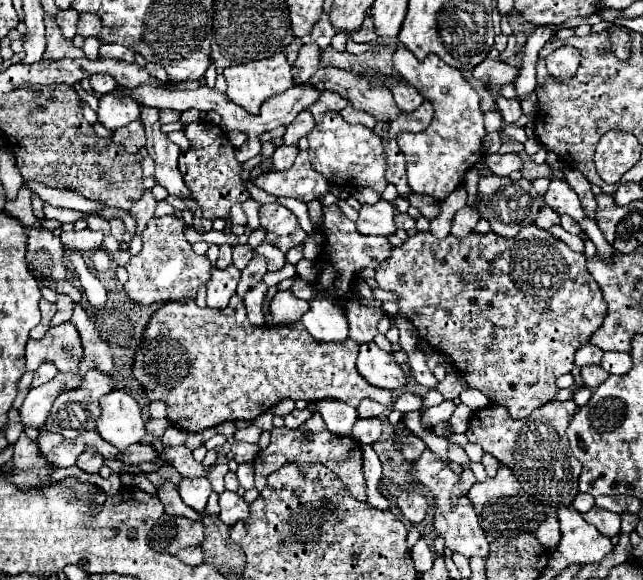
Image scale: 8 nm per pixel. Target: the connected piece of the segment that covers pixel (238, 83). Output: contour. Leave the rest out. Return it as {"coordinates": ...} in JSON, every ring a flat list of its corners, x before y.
{"coordinates":[[283,52,273,54,271,58,265,58,265,60,255,60,255,62,249,62,249,64,231,66,223,72,223,76,227,80,229,100,233,100,241,108,245,108,249,114,259,114,259,108,265,100,269,100,271,96,277,96,277,94,281,94,281,92,285,92,287,88,293,86,291,64,287,62]]}

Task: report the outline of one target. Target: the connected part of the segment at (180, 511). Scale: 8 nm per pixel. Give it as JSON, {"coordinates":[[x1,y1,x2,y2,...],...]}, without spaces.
{"coordinates":[[163,482,163,486,159,488,159,498,161,498,167,514,171,514,171,516,183,516,183,518,189,518,189,520,201,520,199,512,191,510,187,504,181,502,179,492,175,490,175,486,171,482]]}

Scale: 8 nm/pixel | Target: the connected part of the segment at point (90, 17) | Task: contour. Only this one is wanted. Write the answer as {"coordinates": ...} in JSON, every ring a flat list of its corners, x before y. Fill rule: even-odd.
{"coordinates":[[81,14,77,24,77,34,89,38,89,36,97,36,99,30,101,30,101,22,99,18,95,18,95,14]]}

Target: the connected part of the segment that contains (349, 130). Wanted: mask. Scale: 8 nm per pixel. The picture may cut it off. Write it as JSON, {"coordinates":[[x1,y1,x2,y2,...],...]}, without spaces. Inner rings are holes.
{"coordinates":[[327,112,323,120,315,124,315,128,307,134,307,140,309,140,307,152,311,158,311,166,315,172,327,178,327,182,347,190,353,190,359,186,369,186,377,194,385,190,387,162,385,162,383,142,373,130,359,124,355,126,347,124,337,112]]}

